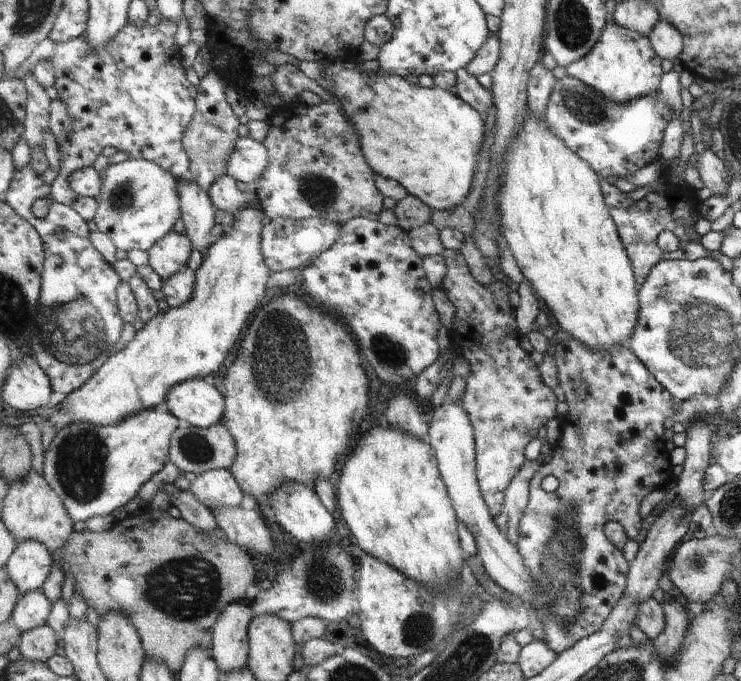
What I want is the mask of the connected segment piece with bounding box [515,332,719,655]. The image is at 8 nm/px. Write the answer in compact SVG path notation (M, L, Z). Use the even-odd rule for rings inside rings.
M557 332L557 342L553 346L554 352L552 359L556 368L559 388L563 391L564 402L567 404L566 413L559 417L560 419L560 437L551 447L552 453L549 462L540 464L535 476L529 481L528 501L524 511L518 522L518 535L516 538L516 547L525 561L526 567L530 572L530 577L534 582L534 602L529 610L536 612L536 619L543 624L545 632L545 641L543 641L556 655L566 648L572 647L580 638L589 636L595 631L598 631L603 624L603 621L609 616L611 609L615 606L621 595L624 593L626 586L626 576L628 573L628 562L621 554L615 545L612 545L604 535L604 526L606 522L618 522L625 531L629 539L635 540L637 533L641 528L641 518L643 513L637 510L641 498L649 494L652 490L661 489L666 483L669 483L674 469L671 467L668 456L669 451L665 449L662 432L664 430L663 422L669 418L671 422L680 422L687 426L692 420L703 419L707 424L714 426L718 418L719 405L716 397L703 398L702 400L676 401L654 378L647 372L647 369L639 362L639 359L630 351L627 346L611 347L608 351L592 351L590 348L584 347L573 340L571 337L563 336L563 332ZM673 406L679 406L679 410L675 410ZM544 476L554 476L557 479L557 488L554 492L545 492L541 488L541 480Z

